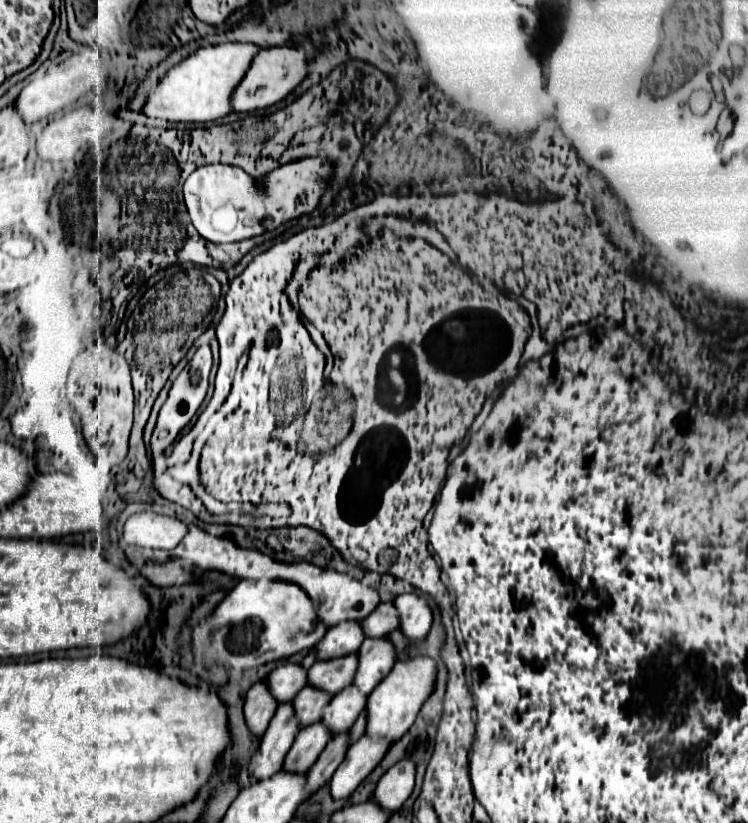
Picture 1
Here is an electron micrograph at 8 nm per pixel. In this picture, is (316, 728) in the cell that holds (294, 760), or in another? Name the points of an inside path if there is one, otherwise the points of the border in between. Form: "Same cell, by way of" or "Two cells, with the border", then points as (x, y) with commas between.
Same cell, by way of (301, 744)

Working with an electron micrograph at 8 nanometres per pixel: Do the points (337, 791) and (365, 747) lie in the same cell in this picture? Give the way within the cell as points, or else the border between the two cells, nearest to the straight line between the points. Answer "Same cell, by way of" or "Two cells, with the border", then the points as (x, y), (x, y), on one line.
Same cell, by way of (351, 769)

